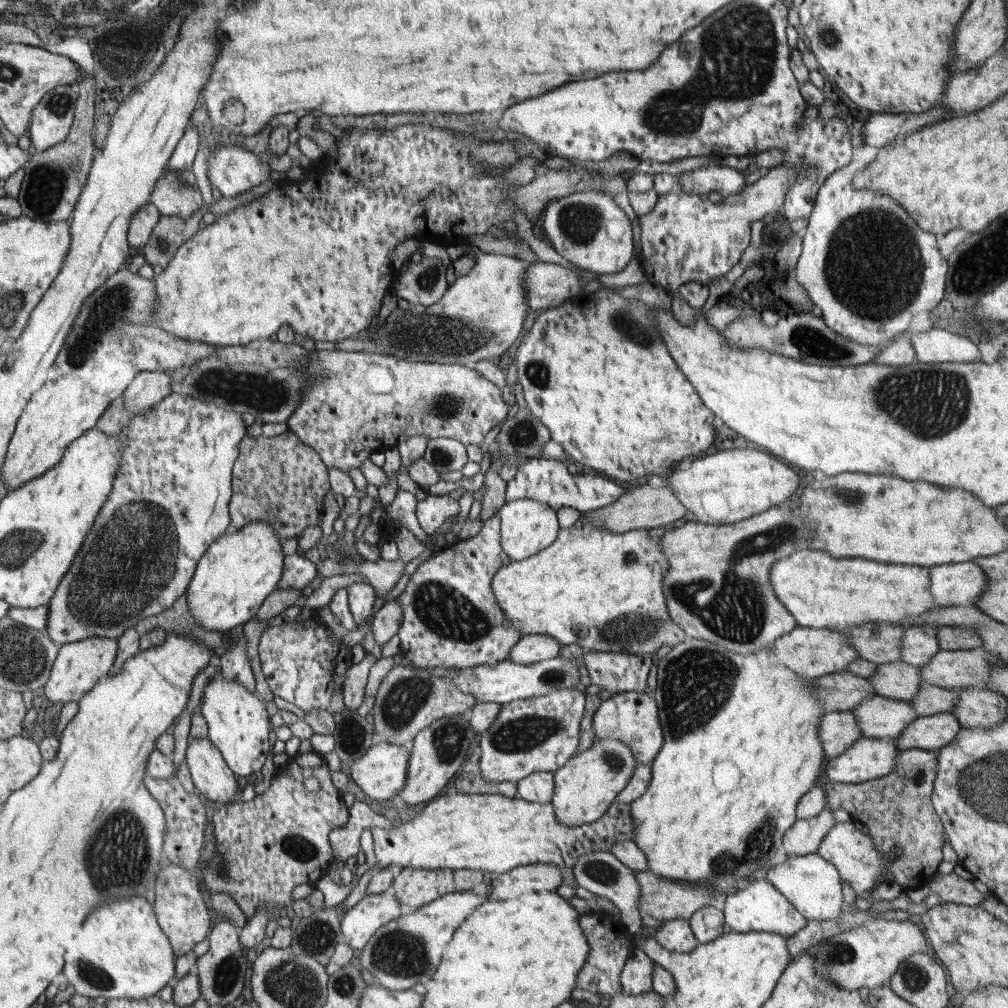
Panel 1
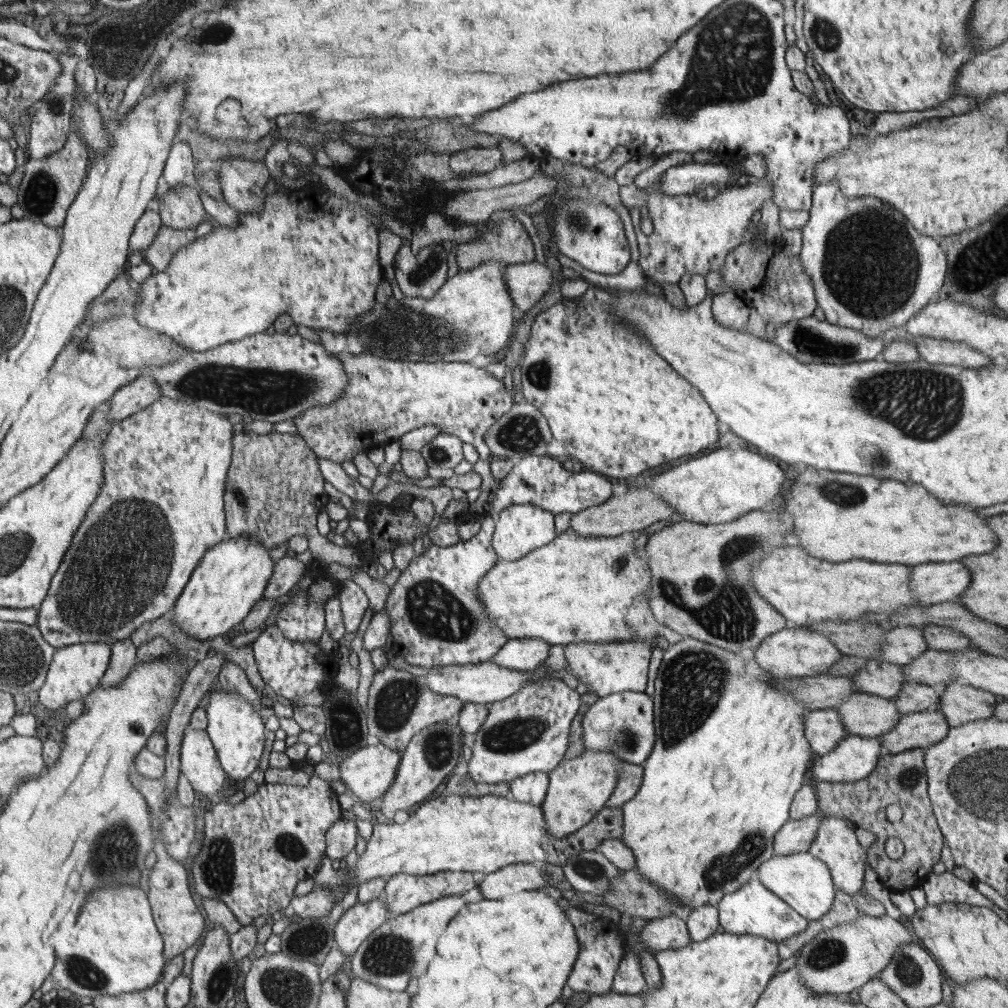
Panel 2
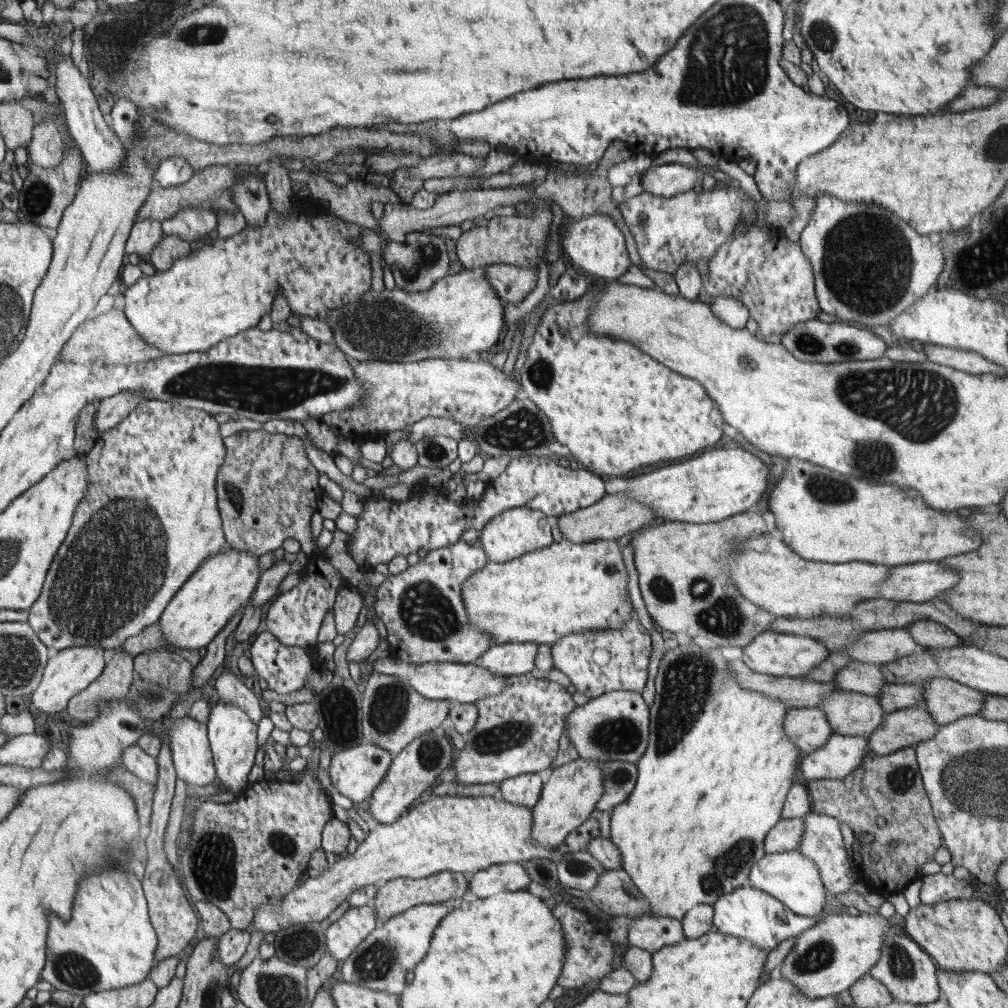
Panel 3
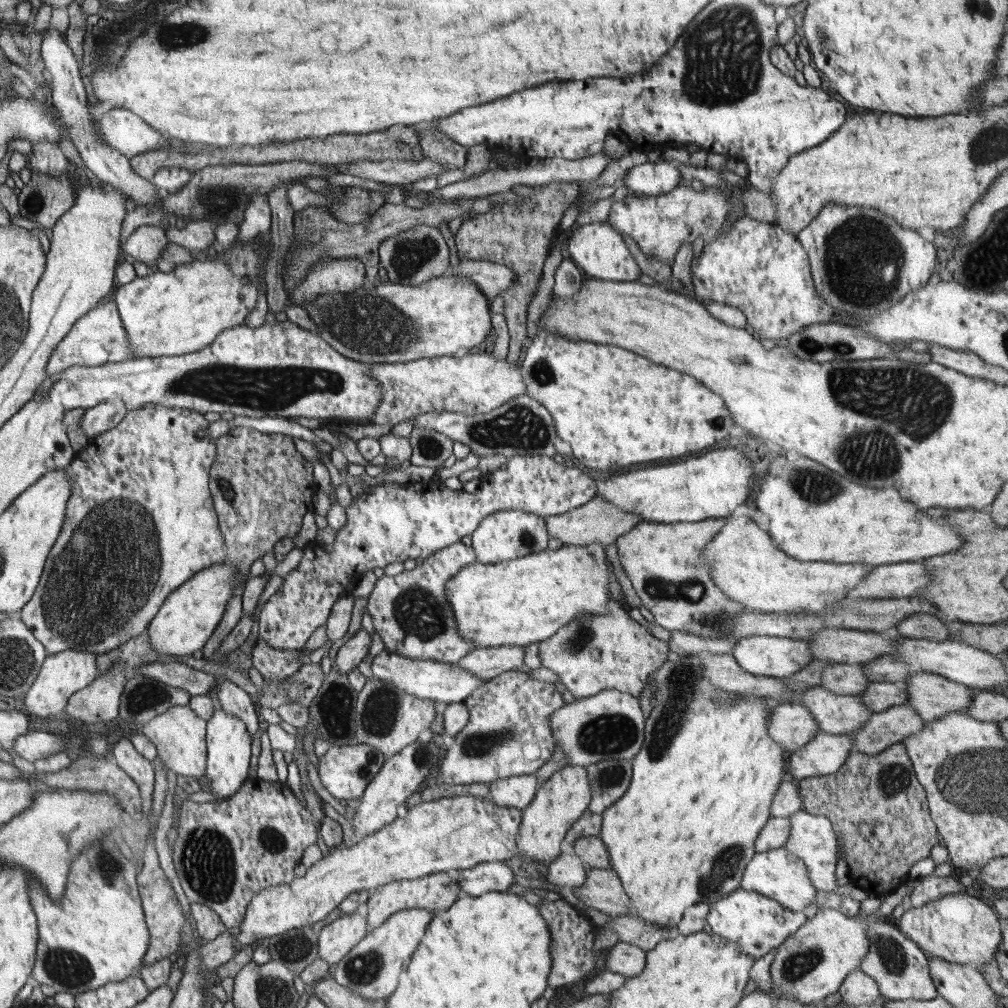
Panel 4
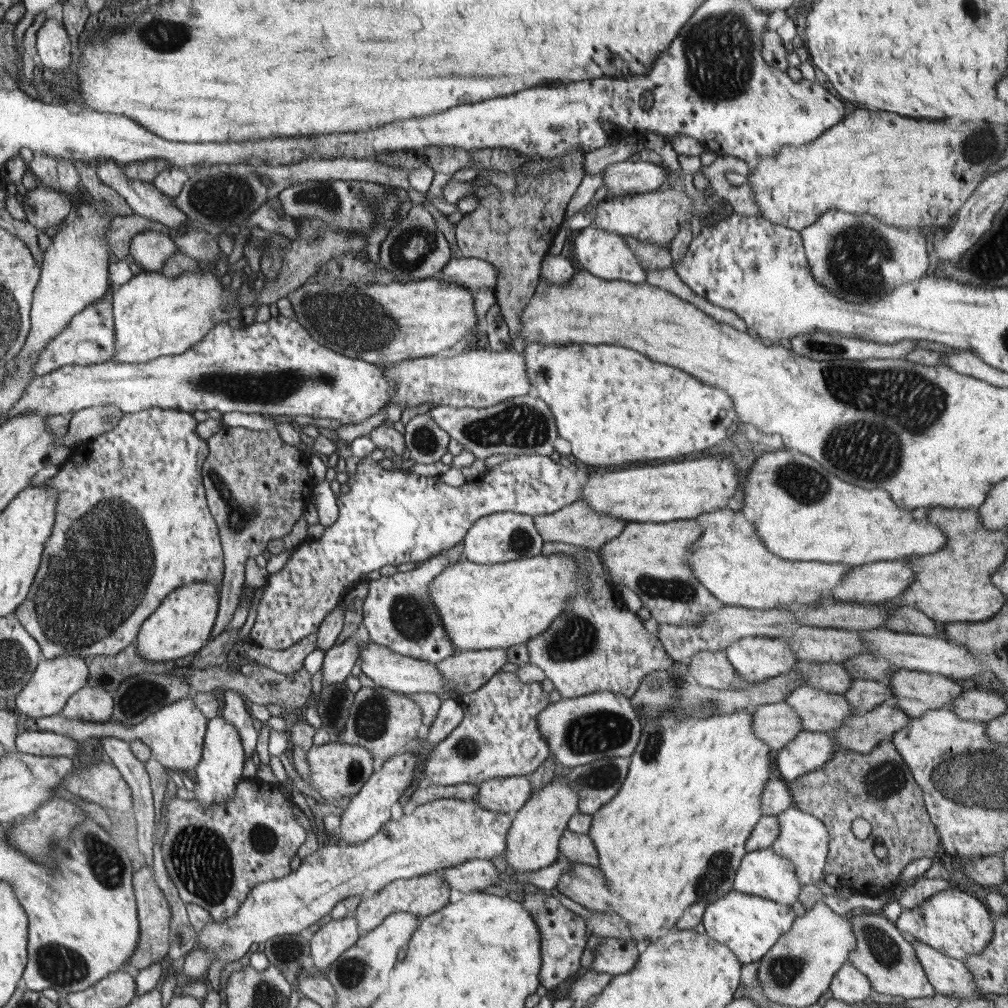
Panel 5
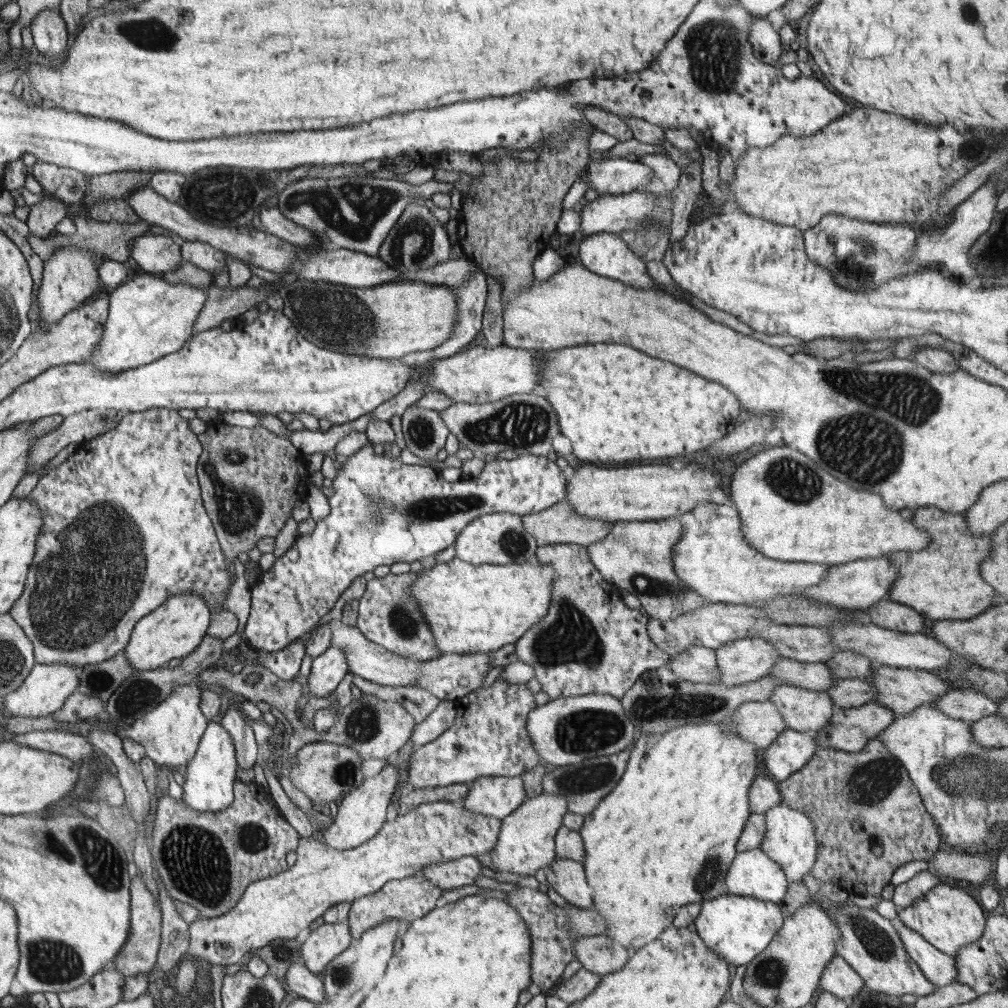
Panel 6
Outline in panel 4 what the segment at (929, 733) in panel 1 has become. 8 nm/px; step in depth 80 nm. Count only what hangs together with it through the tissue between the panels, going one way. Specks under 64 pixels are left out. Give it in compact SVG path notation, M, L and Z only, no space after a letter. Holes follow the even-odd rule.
M898 705L884 712L874 712L860 730L849 735L854 750L874 755L918 733L925 727L925 723L910 705Z

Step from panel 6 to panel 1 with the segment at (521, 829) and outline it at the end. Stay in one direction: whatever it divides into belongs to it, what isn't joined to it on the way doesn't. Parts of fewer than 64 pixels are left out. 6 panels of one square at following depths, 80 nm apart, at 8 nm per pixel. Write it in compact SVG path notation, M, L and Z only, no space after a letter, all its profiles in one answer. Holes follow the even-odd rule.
M620 740L596 741L588 750L574 755L554 772L555 787L550 804L554 807L557 821L572 826L598 820L629 784L637 765L632 750Z

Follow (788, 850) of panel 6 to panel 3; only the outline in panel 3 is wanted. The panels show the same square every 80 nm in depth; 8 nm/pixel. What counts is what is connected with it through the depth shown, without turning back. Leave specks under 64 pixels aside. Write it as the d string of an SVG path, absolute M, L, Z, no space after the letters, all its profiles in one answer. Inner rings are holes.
M812 811L802 816L802 818L805 820L803 823L806 825L806 828L805 836L803 836L798 851L818 865L820 876L827 892L836 895L853 888L853 884L856 883L854 875L857 874L857 868L853 857L849 856L846 851L842 830L840 830L841 822L834 817L816 814ZM853 867L855 869L854 873L852 871Z

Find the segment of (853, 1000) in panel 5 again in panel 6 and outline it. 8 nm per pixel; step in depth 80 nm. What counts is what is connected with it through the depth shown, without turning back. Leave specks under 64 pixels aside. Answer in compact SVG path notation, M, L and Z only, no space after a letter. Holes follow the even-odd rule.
M840 956L826 963L820 976L820 989L844 1001L852 1000L864 988L864 980Z

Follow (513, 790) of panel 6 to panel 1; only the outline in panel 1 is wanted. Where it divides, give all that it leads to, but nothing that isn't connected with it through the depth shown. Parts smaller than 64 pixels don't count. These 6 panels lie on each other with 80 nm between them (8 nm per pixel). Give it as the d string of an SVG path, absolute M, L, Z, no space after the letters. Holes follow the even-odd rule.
M533 772L517 781L516 797L535 803L550 803L553 799L554 773Z

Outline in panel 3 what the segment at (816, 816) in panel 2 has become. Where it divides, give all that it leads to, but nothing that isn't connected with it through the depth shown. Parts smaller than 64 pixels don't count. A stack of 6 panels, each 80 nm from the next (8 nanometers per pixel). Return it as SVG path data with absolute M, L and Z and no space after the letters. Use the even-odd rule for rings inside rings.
M800 818L780 819L766 835L764 848L766 853L780 853L798 850L805 836L805 820Z

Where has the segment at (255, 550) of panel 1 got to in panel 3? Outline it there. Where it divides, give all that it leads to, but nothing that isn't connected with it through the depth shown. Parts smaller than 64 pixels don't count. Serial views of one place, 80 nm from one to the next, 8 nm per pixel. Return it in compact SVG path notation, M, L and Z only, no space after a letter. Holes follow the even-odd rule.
M228 546L226 550L209 556L170 601L158 620L165 636L162 642L166 646L178 648L178 652L208 646L233 616L246 609L262 572L259 556L246 551Z

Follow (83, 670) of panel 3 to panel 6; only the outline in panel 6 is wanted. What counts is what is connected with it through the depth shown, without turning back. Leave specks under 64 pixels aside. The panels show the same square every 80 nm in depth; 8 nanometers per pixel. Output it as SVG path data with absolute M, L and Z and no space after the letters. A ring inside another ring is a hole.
M64 663L36 664L25 682L4 696L6 716L40 718L60 711L66 699L80 686L81 669Z

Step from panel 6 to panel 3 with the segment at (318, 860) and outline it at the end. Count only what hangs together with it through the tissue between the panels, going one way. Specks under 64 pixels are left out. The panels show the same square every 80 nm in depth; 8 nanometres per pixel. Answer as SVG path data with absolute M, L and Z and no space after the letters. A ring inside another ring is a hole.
M441 792L441 796L408 809L397 823L372 825L364 842L353 854L338 855L338 859L319 877L308 877L304 885L293 888L279 904L264 904L257 908L252 926L246 931L266 933L288 928L293 924L322 922L357 888L381 885L390 879L426 878L442 871L470 874L494 864L522 863L540 858L540 846L534 840L533 810L494 796L456 796Z

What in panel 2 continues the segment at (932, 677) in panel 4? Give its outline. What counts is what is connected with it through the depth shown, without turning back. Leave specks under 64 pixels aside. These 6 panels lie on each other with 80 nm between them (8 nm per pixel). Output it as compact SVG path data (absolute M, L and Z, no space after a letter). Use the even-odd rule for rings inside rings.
M953 680L939 687L940 704L937 710L947 718L951 727L970 721L993 718L996 701L1001 698L984 689Z

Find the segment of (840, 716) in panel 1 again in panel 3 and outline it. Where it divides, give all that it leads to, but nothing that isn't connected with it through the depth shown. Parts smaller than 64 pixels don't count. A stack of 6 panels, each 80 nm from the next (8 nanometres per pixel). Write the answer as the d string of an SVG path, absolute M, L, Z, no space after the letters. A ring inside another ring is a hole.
M789 707L784 719L784 728L784 734L802 753L818 750L834 735L827 714L818 707Z

